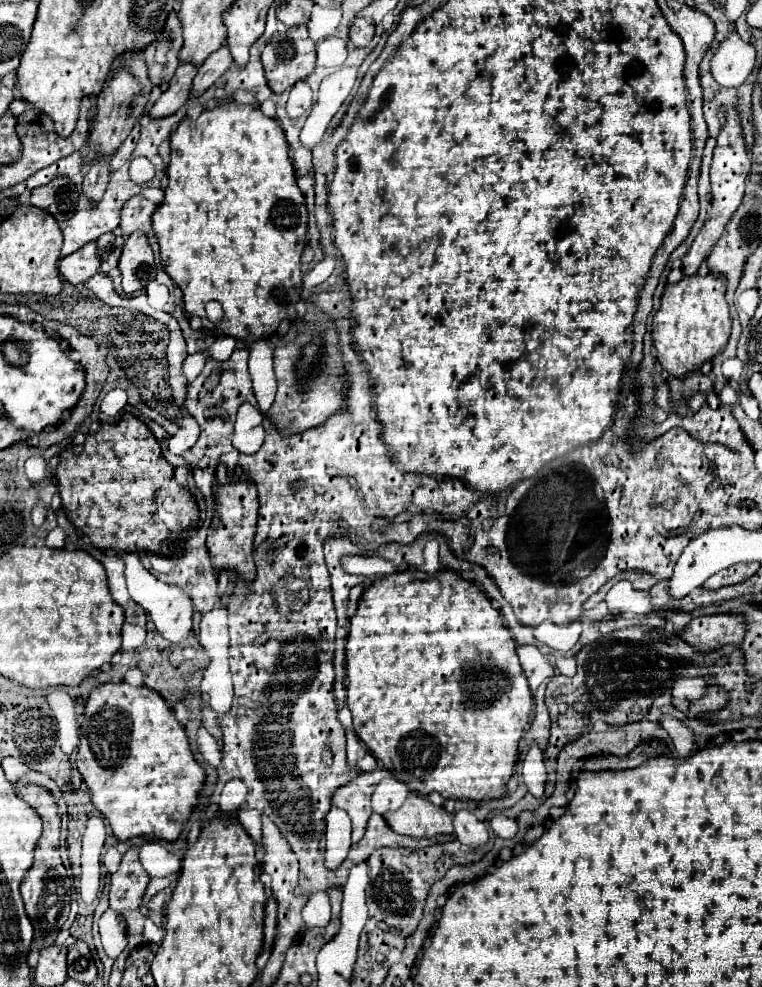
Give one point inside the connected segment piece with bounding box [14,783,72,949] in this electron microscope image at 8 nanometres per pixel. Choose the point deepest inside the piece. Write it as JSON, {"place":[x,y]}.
{"place":[46,888]}

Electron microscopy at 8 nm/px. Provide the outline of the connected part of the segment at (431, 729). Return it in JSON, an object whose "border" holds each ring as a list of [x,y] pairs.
{"border":[[[406,569],[398,573],[390,573],[382,579],[376,579],[360,597],[356,615],[350,617],[350,633],[346,639],[346,675],[348,675],[348,709],[352,711],[354,731],[360,741],[366,743],[368,751],[390,771],[392,775],[406,783],[410,791],[420,795],[428,795],[438,791],[444,799],[496,799],[506,793],[506,783],[514,775],[514,763],[518,761],[518,743],[522,737],[522,729],[530,721],[532,715],[532,691],[528,687],[526,675],[518,663],[516,643],[510,637],[504,619],[492,607],[490,597],[478,589],[474,583],[462,579],[454,569],[442,569],[436,575],[426,575],[418,569]]]}

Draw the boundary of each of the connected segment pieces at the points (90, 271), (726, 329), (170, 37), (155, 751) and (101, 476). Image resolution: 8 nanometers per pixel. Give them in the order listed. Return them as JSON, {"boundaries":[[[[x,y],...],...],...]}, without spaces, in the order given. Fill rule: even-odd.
{"boundaries":[[[[94,241],[84,245],[80,251],[74,251],[72,255],[60,259],[60,273],[72,285],[86,283],[90,277],[98,273],[98,267],[100,267],[100,255],[96,251]]],[[[716,273],[686,275],[678,283],[670,283],[660,299],[660,309],[652,319],[652,341],[658,361],[674,377],[700,369],[704,361],[718,355],[730,337],[730,311],[724,299],[726,279]]],[[[176,11],[168,13],[162,37],[150,43],[144,49],[144,59],[148,65],[148,75],[154,85],[160,85],[164,81],[170,81],[180,59],[180,47],[182,47],[182,23]]],[[[126,681],[102,683],[92,689],[82,715],[76,767],[90,789],[94,807],[108,819],[120,841],[136,835],[174,841],[188,821],[190,811],[198,803],[198,791],[204,783],[204,769],[194,761],[184,727],[178,723],[166,701],[156,695],[156,691],[144,685],[132,687]]],[[[124,413],[118,423],[100,423],[98,431],[88,435],[84,445],[68,445],[60,453],[56,467],[56,489],[62,497],[62,507],[78,533],[88,535],[90,543],[98,549],[114,549],[118,553],[152,551],[164,557],[180,553],[186,529],[198,521],[198,505],[188,489],[180,487],[174,479],[174,467],[158,457],[162,455],[152,431],[132,413]]]]}

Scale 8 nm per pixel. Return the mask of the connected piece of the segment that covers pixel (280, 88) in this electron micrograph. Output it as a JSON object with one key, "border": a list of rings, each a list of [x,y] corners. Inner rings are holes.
{"border":[[[304,25],[286,29],[266,43],[262,63],[270,89],[280,95],[314,71],[316,43]]]}

